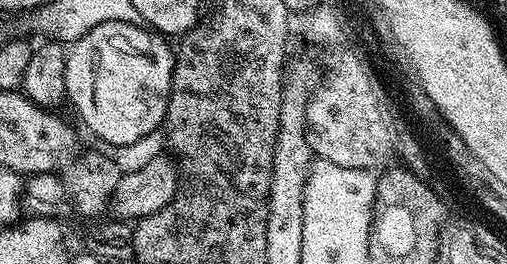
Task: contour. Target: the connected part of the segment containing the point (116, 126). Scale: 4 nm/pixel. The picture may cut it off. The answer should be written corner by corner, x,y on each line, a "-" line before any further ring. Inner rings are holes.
104,21
67,50
66,99
78,110
83,125
111,148
132,145
163,126
176,58
166,43
138,23

